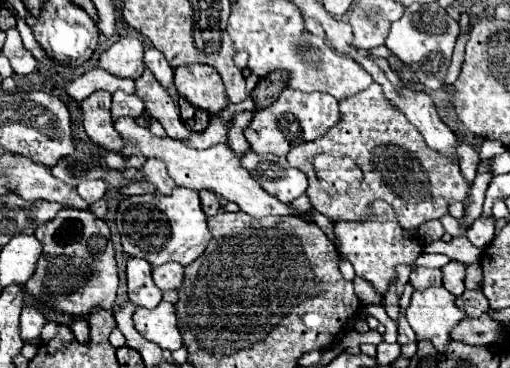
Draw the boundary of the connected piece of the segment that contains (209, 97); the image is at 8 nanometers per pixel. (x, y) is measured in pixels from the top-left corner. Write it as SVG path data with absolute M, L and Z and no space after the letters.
M184 64L174 70L174 86L196 108L206 110L210 116L226 108L224 84L218 72L208 64Z

